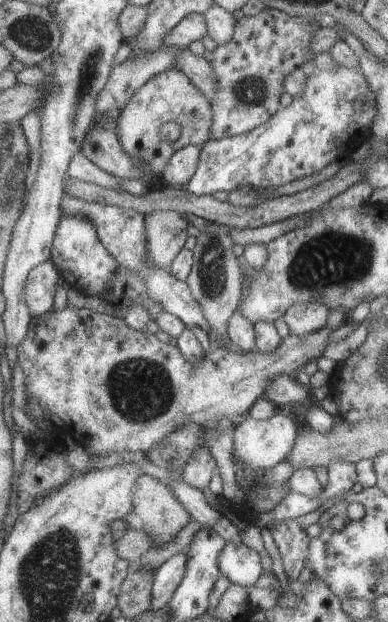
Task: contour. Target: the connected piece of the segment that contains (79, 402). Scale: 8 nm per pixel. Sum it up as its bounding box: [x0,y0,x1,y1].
[16,307,332,456]

